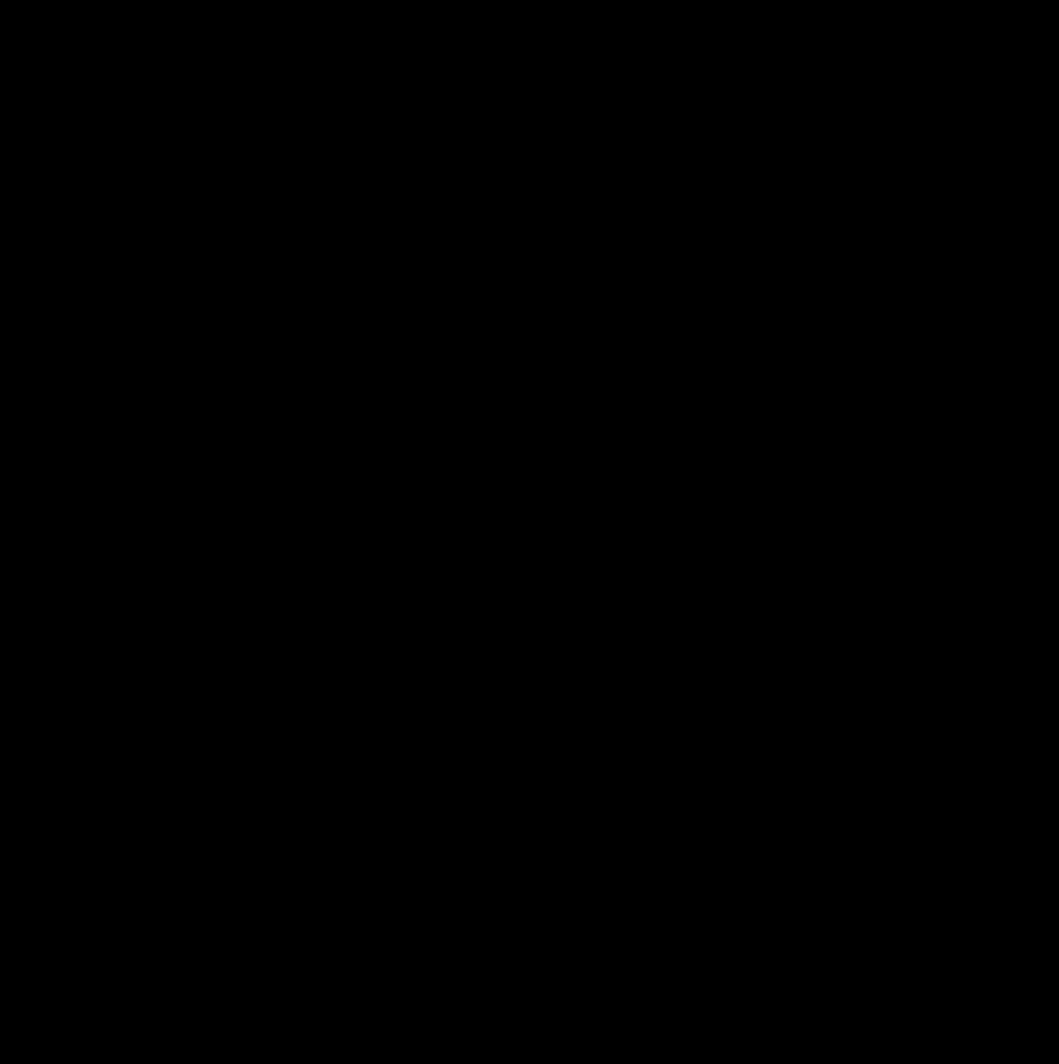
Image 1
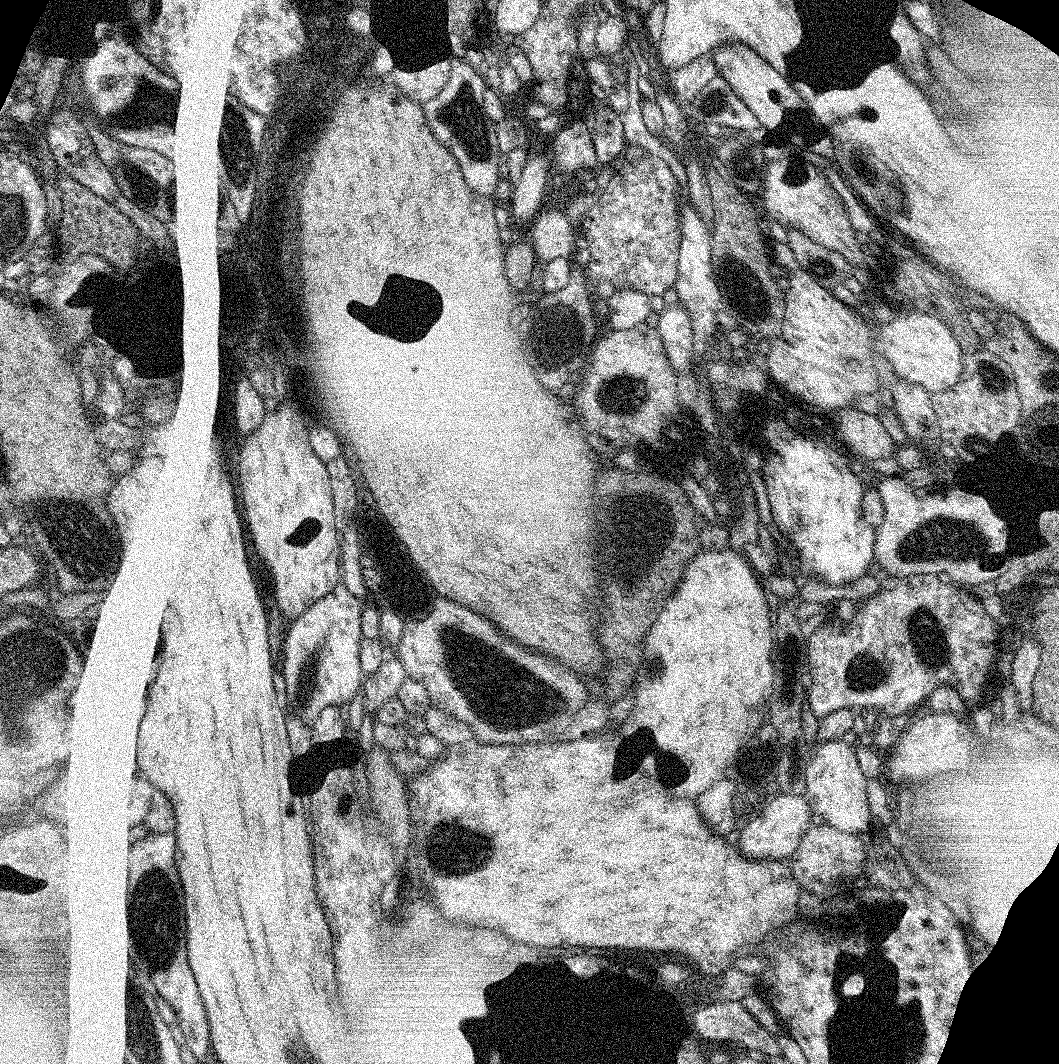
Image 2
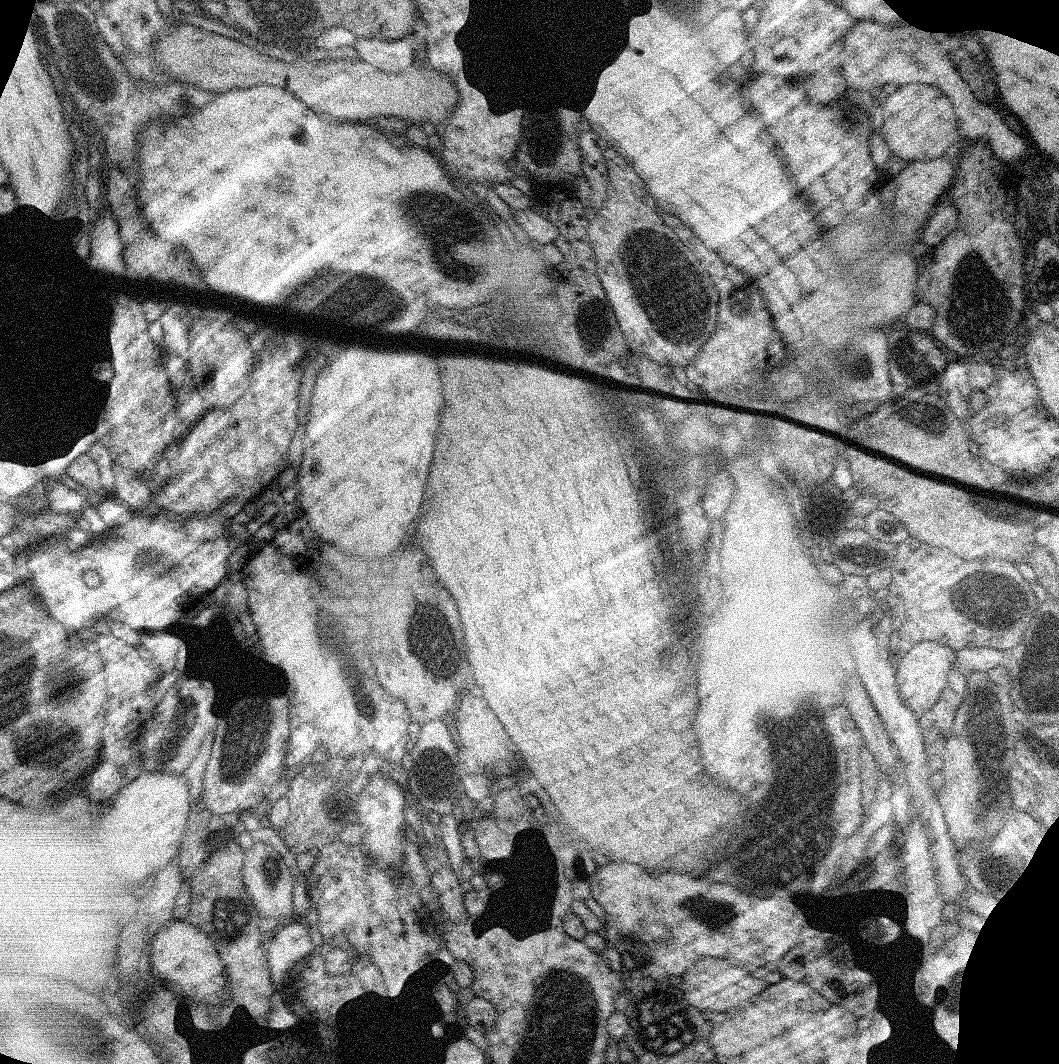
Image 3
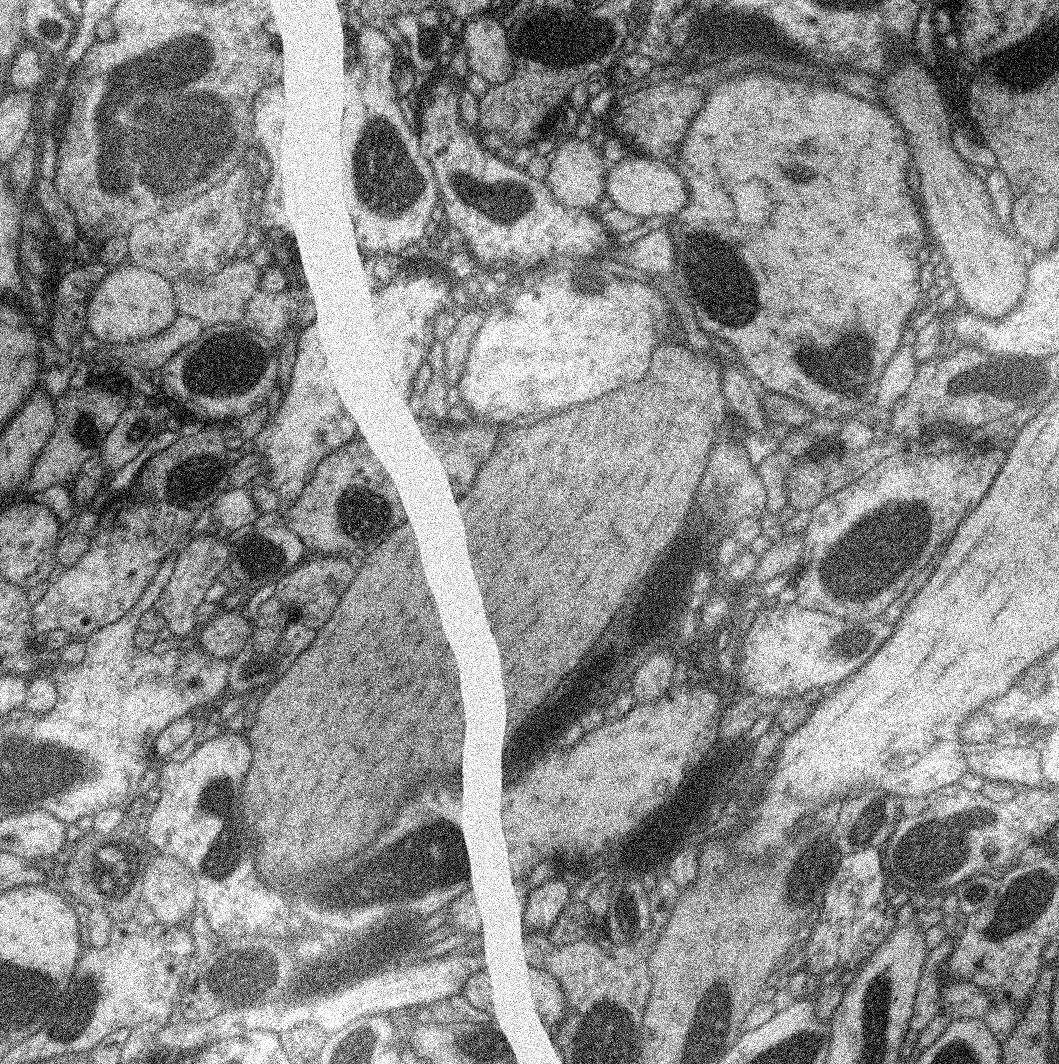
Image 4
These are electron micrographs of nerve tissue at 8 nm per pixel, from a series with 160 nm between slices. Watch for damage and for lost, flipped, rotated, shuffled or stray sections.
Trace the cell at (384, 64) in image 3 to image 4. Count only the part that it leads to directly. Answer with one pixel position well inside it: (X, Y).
(999, 189)

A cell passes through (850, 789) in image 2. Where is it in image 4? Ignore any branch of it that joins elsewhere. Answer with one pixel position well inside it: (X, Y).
(578, 178)

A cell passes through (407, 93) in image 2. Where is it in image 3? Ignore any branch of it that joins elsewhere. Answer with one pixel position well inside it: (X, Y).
(713, 983)

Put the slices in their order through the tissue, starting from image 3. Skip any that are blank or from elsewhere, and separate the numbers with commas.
3, 4, 2

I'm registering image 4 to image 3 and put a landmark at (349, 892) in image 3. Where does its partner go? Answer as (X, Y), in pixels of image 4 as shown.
(122, 525)

